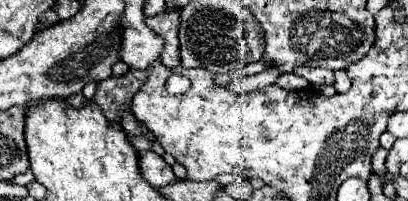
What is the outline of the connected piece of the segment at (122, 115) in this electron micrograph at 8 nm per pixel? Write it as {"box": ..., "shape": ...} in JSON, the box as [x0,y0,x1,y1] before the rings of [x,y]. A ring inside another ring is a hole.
{"box":[94,68,152,136],"shape":[[[128,68],[122,76],[110,76],[108,80],[98,82],[94,100],[104,110],[104,116],[108,120],[120,122],[120,126],[130,136],[152,136],[152,132],[144,132],[144,126],[132,116],[132,96],[144,86],[144,80],[148,80],[148,70]]]}

